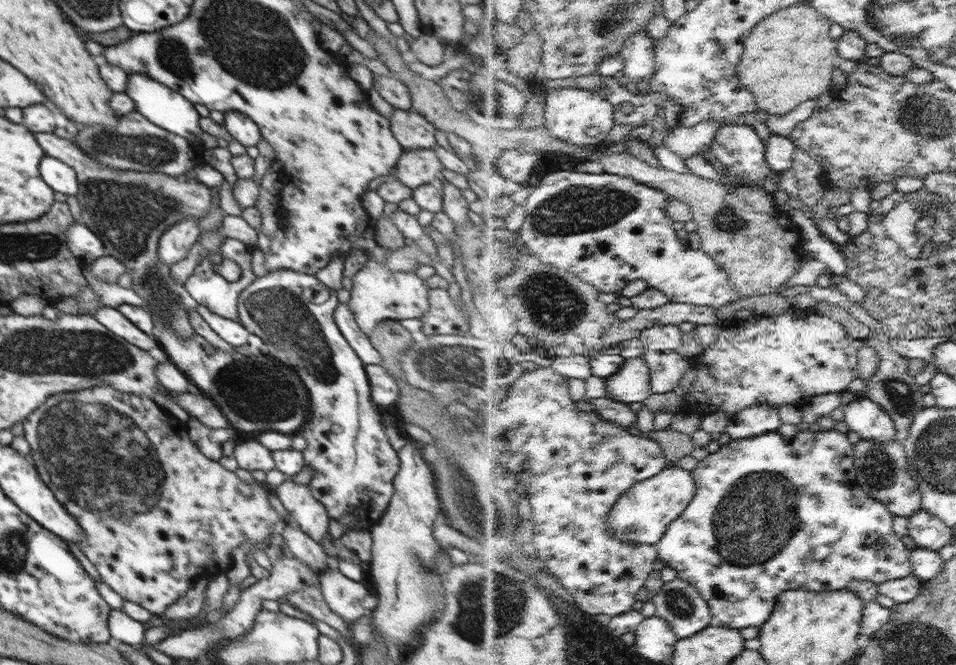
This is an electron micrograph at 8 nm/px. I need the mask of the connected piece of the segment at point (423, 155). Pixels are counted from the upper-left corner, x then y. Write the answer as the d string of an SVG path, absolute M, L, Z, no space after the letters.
M405 150L395 166L395 180L402 181L412 190L416 187L438 183L443 169L442 161L436 158L434 150Z

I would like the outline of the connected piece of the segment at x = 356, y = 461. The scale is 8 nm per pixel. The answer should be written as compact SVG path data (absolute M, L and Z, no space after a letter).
M272 270L242 291L237 304L238 322L263 339L264 354L278 358L278 362L286 362L307 388L311 413L297 434L307 442L301 452L305 464L315 470L309 484L310 493L324 504L328 517L339 520L347 531L370 531L384 515L392 499L394 477L400 468L400 459L382 429L381 411L374 407L371 399L371 384L365 364L334 322L333 314L339 305L337 292L324 286L315 275L293 270Z

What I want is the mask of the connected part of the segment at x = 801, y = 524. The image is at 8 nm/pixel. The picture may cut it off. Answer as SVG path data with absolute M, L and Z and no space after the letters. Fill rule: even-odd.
M802 426L798 434L788 440L779 431L772 431L762 436L732 439L731 443L722 446L715 453L709 455L699 462L698 468L693 470L696 482L699 484L699 493L695 501L688 506L687 513L676 521L667 532L662 541L659 542L659 554L661 560L678 572L678 576L691 582L711 603L711 609L716 622L729 628L750 628L764 627L775 613L776 605L782 594L789 590L806 589L822 591L841 591L851 589L854 581L871 580L876 584L895 581L899 578L908 578L915 573L915 566L912 563L912 551L902 540L902 536L895 529L896 516L889 510L882 501L874 498L860 485L858 479L859 469L857 466L856 445L850 442L848 433L838 430L826 430L812 432ZM884 541L884 548L878 548L878 542Z

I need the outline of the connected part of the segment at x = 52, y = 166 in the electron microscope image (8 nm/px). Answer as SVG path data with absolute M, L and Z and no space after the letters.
M45 155L40 161L39 173L42 180L56 192L76 196L79 180L76 171L65 162Z

